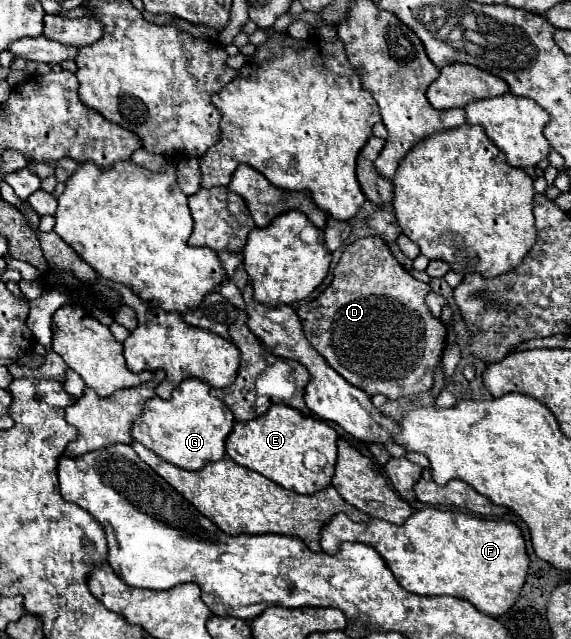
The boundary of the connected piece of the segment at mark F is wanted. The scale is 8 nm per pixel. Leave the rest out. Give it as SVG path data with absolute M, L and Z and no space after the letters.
M424 508L424 510L414 512L400 526L390 524L386 520L378 520L378 518L356 524L346 514L336 514L324 526L320 546L326 554L336 554L340 550L342 542L362 542L362 544L368 544L374 550L378 550L378 554L384 558L386 566L392 570L394 578L398 580L398 584L404 590L408 590L412 594L424 594L424 596L450 594L450 596L472 602L480 612L494 616L494 618L506 614L514 606L514 602L526 582L528 566L530 566L530 560L526 554L526 544L524 544L520 528L516 524L504 522L504 520L486 520L486 518L478 518L478 516L456 512L456 510L450 512L450 510L438 510L438 508Z

